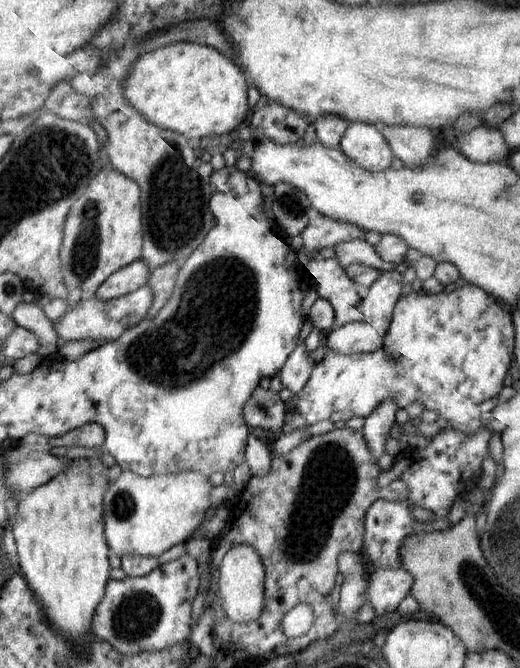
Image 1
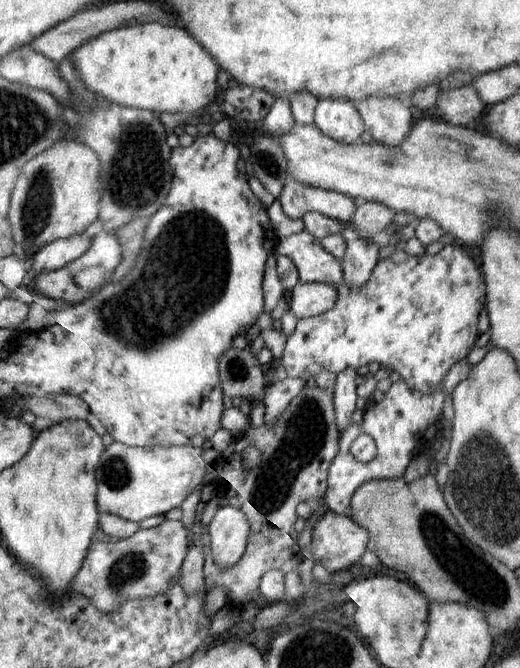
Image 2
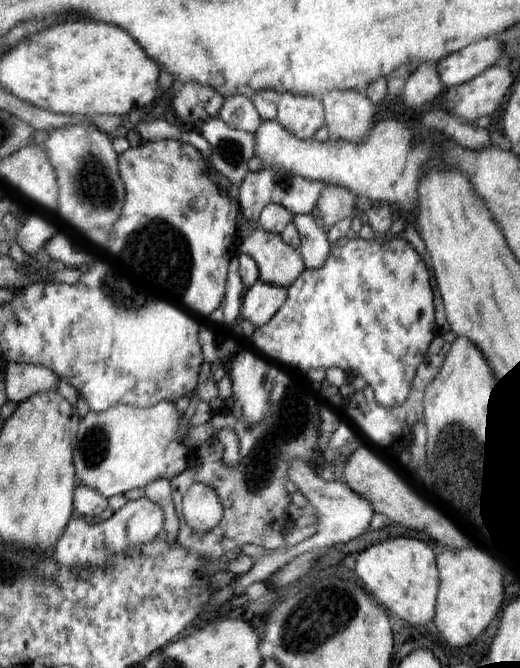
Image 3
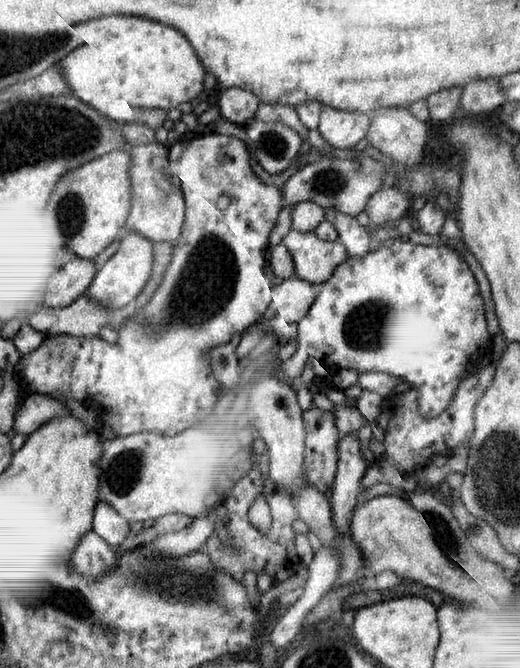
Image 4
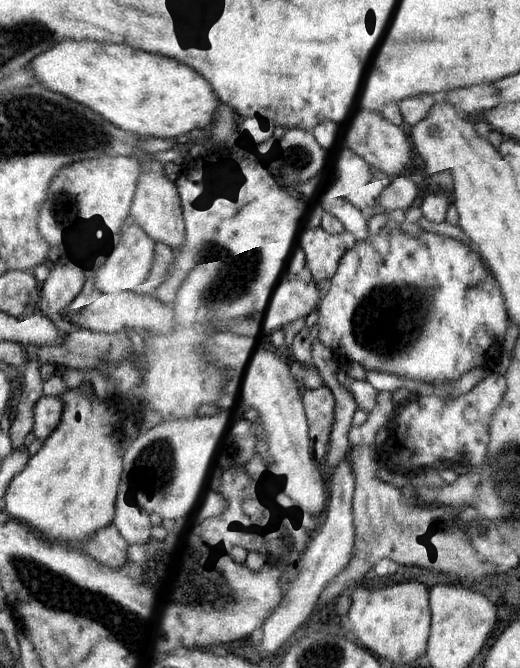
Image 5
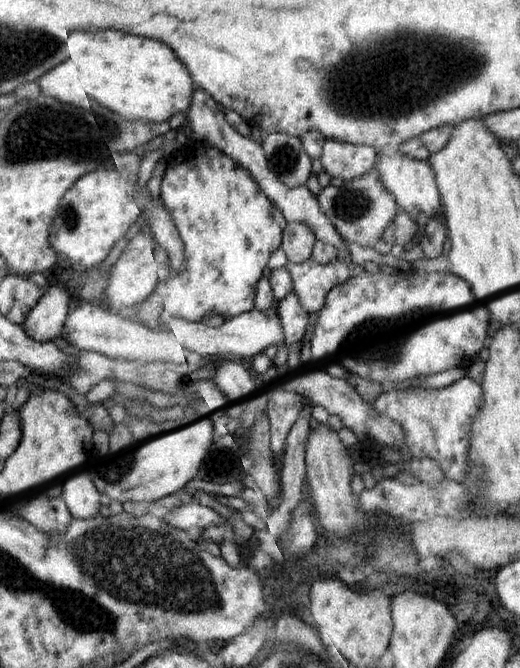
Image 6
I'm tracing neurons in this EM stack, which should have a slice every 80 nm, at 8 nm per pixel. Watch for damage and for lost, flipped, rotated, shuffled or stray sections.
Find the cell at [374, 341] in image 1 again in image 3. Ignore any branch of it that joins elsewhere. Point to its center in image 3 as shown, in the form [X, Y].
[262, 301]

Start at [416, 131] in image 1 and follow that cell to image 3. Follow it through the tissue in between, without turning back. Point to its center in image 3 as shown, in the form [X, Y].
[348, 117]

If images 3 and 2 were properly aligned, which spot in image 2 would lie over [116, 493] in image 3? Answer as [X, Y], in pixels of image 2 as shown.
[145, 516]

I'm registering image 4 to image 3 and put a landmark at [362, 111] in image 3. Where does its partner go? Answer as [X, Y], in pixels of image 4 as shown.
[407, 121]

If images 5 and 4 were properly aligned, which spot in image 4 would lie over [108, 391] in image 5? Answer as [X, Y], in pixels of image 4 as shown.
[89, 395]

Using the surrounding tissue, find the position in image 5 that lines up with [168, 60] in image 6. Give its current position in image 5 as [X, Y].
[185, 81]

